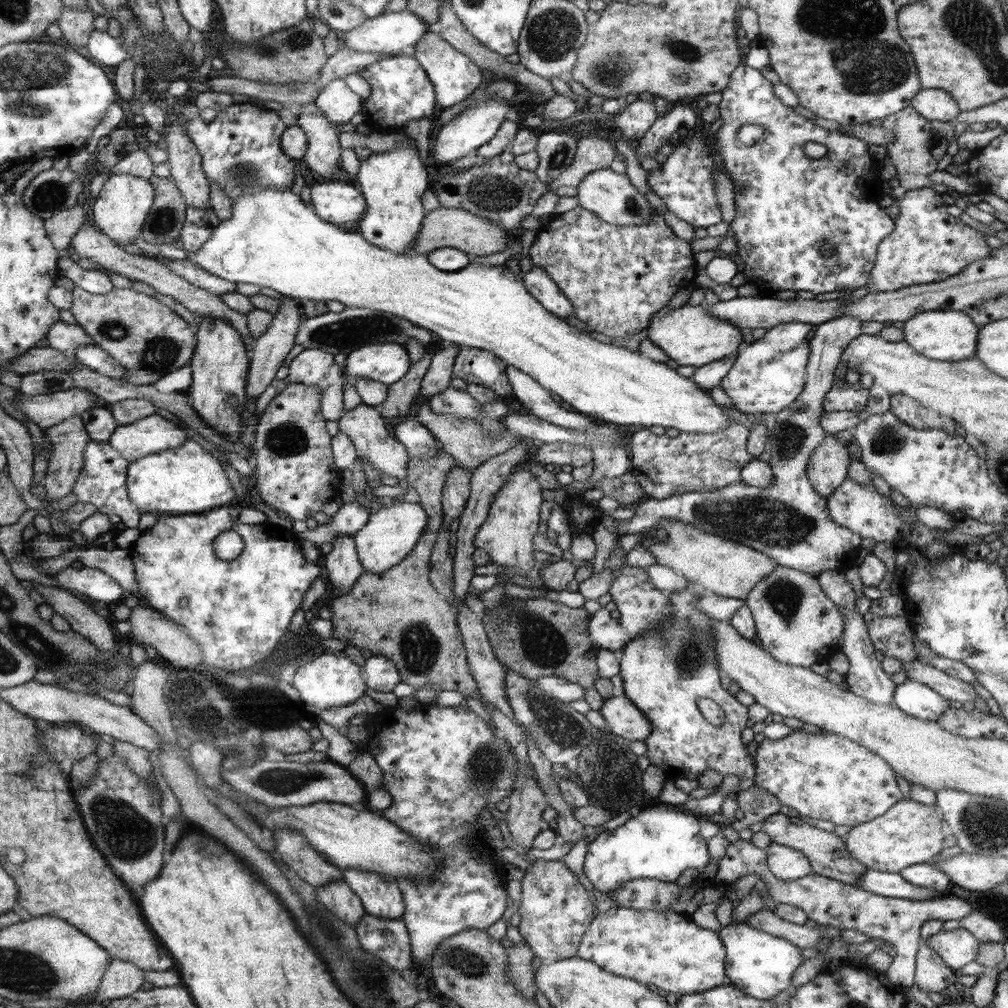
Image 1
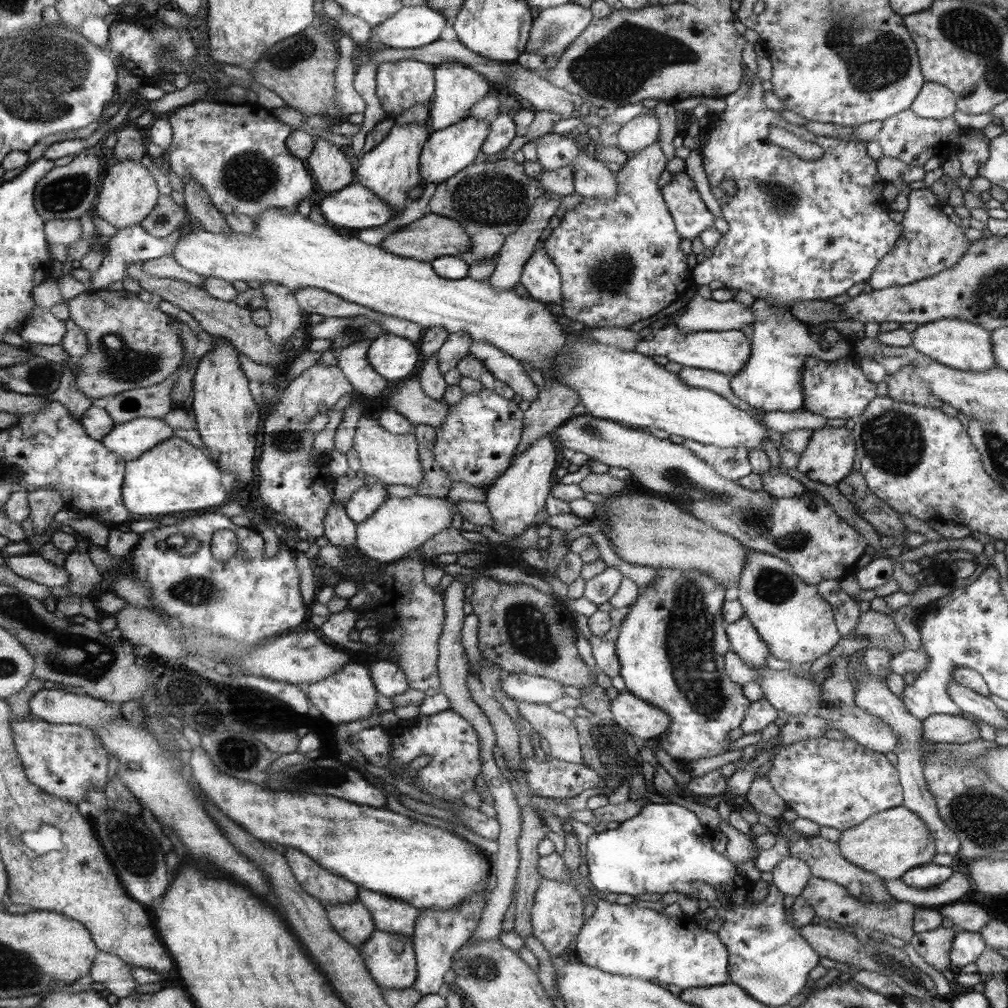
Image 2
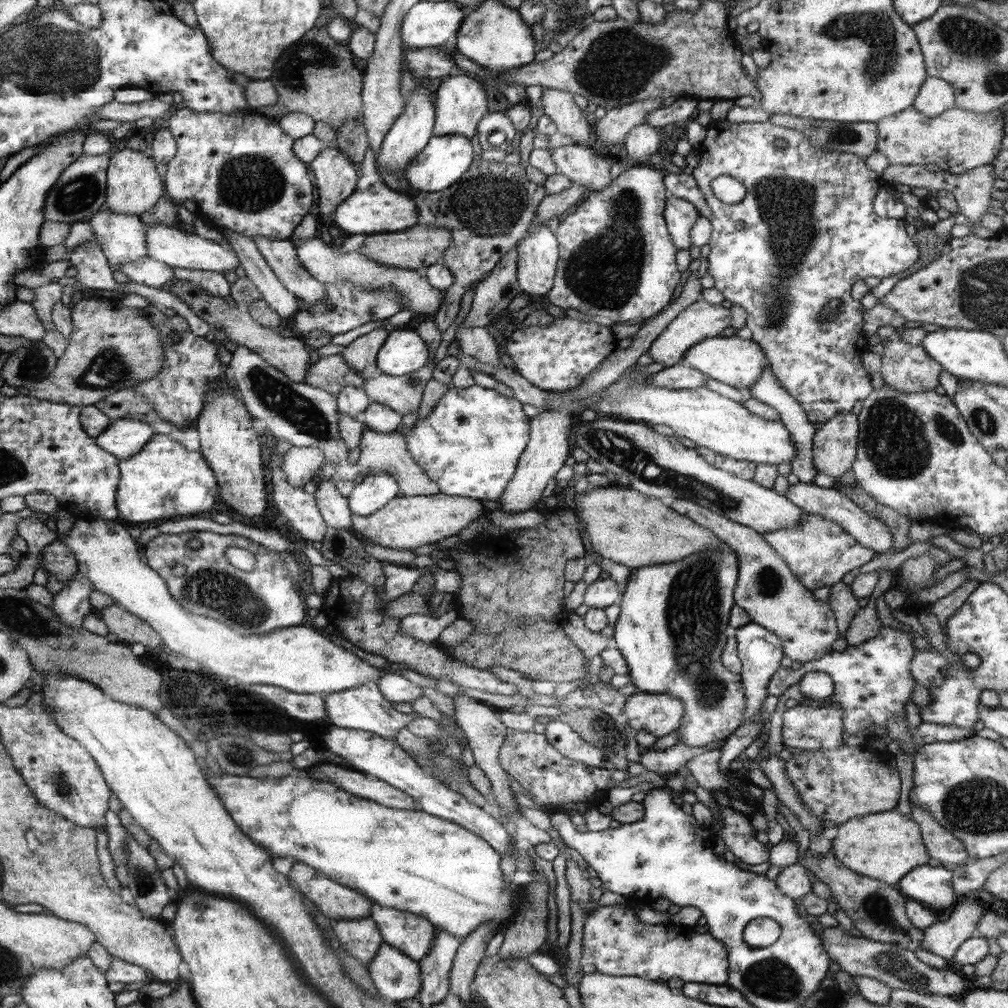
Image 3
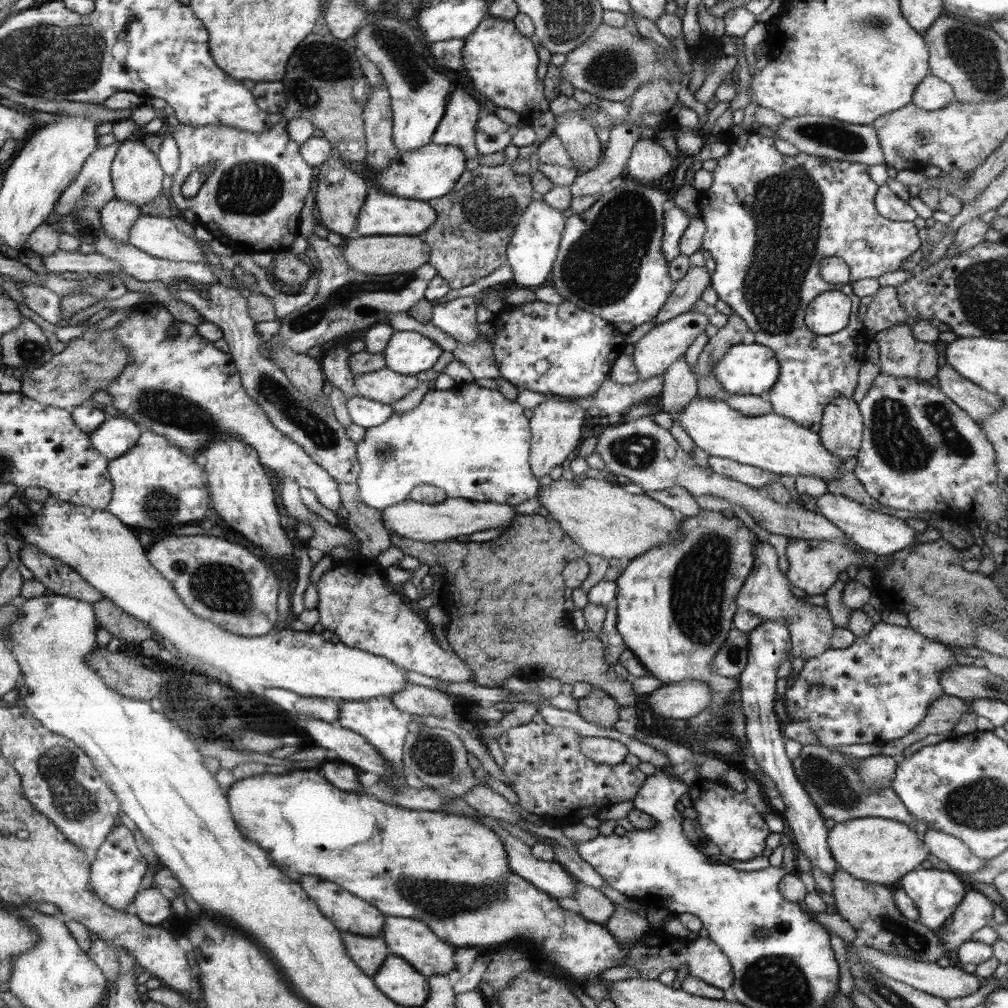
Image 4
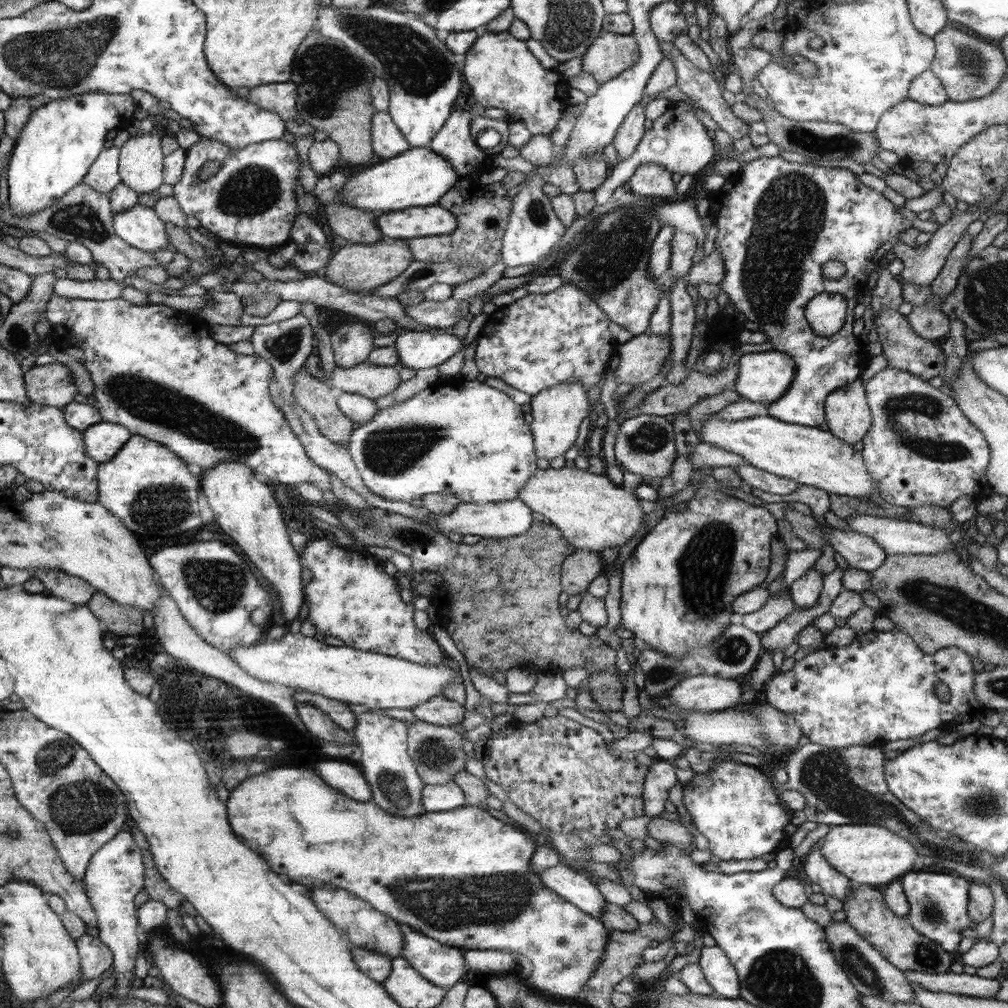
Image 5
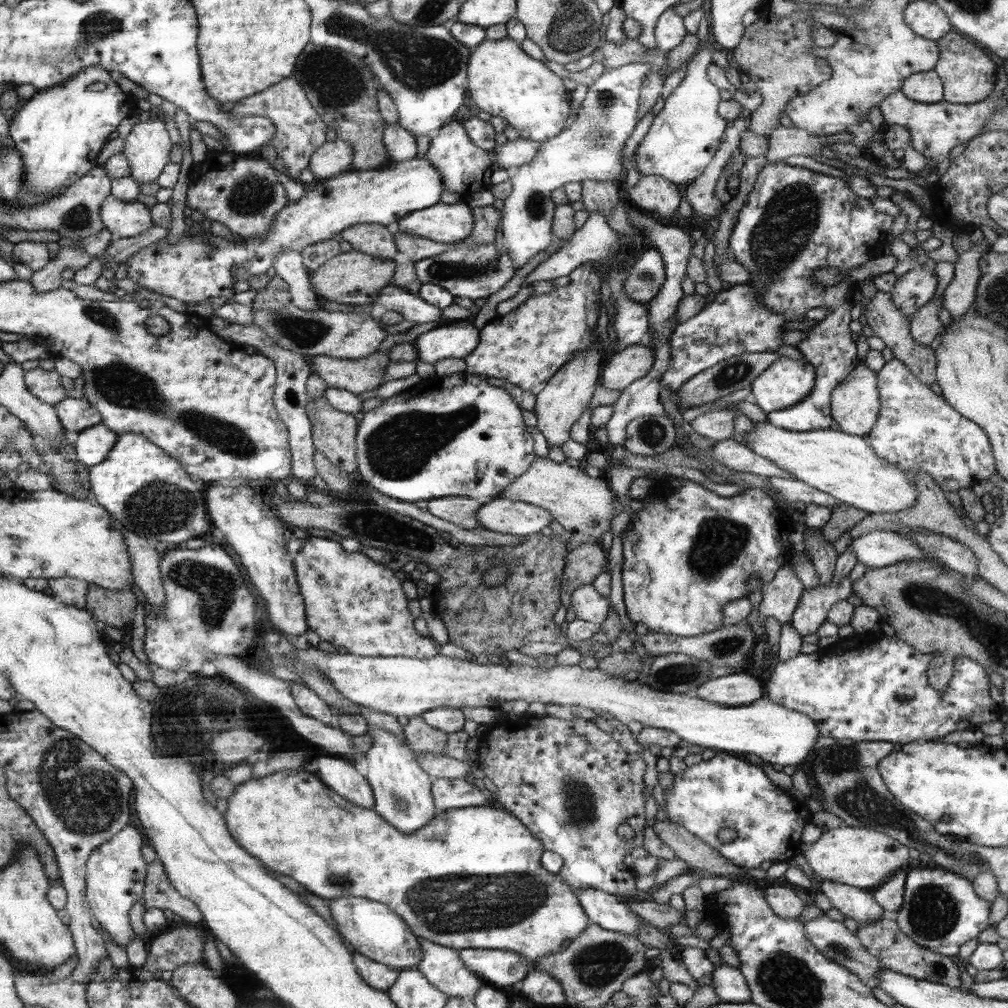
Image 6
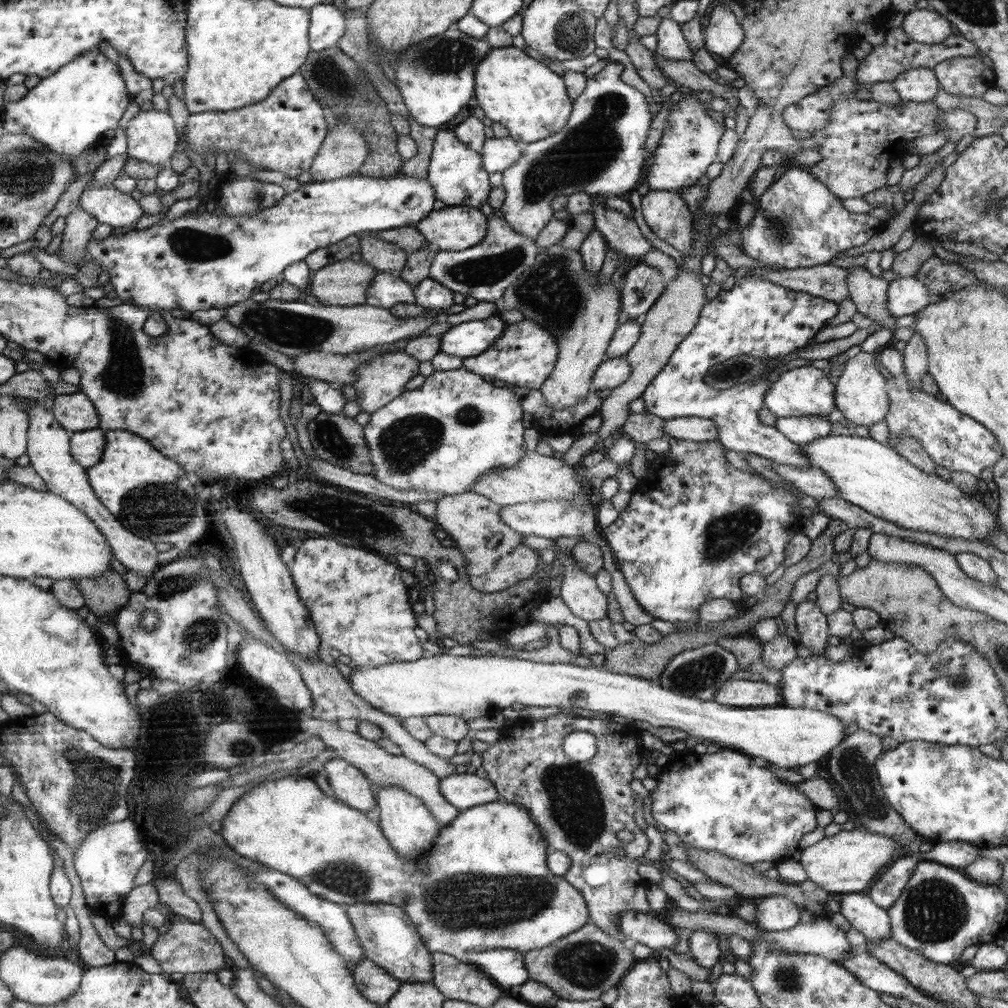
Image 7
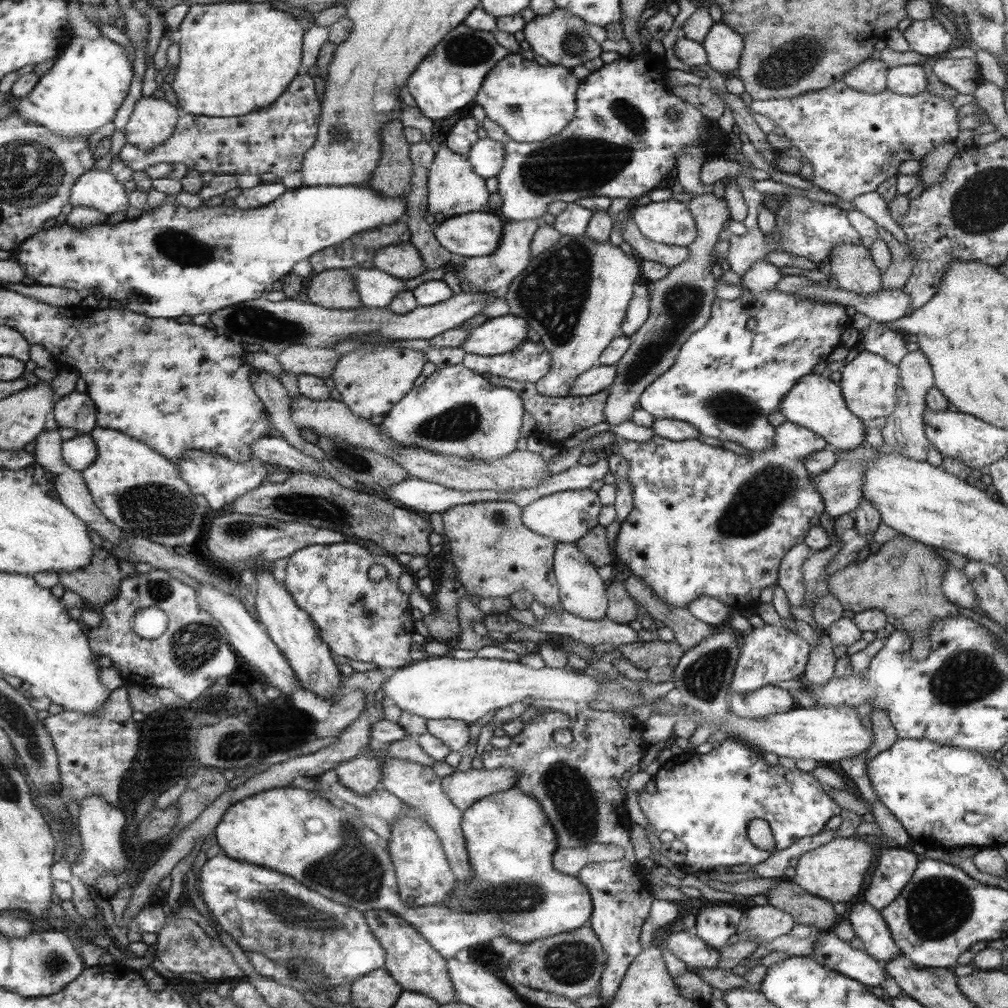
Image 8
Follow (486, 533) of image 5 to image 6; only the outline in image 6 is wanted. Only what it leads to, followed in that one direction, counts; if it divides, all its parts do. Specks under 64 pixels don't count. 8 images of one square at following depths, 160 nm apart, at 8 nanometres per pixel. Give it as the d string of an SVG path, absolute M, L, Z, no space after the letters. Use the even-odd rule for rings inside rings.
M498 497L477 510L479 524L502 534L528 537L540 533L554 520L550 511L527 502Z

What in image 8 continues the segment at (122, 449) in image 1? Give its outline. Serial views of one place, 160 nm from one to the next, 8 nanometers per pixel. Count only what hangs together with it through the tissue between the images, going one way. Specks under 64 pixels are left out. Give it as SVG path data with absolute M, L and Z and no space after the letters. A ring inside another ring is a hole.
M82 433L62 443L62 458L76 470L88 469L97 460L97 444L90 433Z

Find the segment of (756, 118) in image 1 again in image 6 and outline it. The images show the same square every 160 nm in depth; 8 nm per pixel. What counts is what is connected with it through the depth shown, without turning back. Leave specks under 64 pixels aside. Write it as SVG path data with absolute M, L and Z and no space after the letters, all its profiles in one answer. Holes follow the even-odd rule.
M785 162L767 163L758 174L754 188L746 196L746 203L738 210L736 224L729 236L733 259L750 273L750 280L746 284L761 294L759 300L764 306L768 306L776 314L781 314L788 321L800 320L810 308L824 307L829 310L829 315L816 323L811 330L804 331L805 338L795 345L816 370L816 381L811 393L803 401L788 408L767 413L770 424L798 432L835 427L830 406L831 392L849 377L860 361L857 344L852 340L852 332L849 329L853 304L846 300L848 291L855 285L850 280L844 280L838 286L826 288L814 280L814 272L816 268L850 271L850 268L862 266L869 260L880 257L889 244L888 230L893 224L894 217L878 212L870 200L852 192L850 186L840 178L800 166L790 166Z

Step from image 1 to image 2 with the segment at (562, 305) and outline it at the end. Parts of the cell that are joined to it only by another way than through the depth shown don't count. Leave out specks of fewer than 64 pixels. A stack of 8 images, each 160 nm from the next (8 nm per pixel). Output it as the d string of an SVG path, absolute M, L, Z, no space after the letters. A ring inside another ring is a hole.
M543 248L534 251L525 262L520 283L531 298L538 302L547 305L557 304L563 300L561 274L556 263Z

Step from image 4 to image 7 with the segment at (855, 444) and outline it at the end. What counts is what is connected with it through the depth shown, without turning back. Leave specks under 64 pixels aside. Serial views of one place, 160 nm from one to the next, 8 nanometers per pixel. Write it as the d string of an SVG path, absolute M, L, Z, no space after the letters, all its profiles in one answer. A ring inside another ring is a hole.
M860 351L844 364L842 374L834 381L835 408L840 410L846 420L857 426L873 428L886 418L890 401L887 397L888 380L884 377L874 360L875 353Z

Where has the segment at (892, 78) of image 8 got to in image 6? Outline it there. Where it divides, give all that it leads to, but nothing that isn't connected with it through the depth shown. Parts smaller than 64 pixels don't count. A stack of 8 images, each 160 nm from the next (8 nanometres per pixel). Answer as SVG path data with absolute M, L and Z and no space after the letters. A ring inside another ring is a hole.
M934 70L911 74L903 81L901 91L916 102L937 103L943 101L943 82Z

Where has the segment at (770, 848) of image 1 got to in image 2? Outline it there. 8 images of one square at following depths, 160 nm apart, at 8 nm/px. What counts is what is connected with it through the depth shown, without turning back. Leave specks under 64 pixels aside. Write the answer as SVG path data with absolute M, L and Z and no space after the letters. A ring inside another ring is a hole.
M795 856L782 859L771 872L774 886L777 886L778 890L783 892L782 894L793 897L802 894L802 889L812 877L812 868L809 863Z

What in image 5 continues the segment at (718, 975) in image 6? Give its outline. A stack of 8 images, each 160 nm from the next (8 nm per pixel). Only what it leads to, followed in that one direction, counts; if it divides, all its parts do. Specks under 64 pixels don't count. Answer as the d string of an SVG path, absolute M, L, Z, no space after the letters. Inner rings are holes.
M718 945L702 946L697 963L705 974L706 982L715 990L715 996L731 999L740 997L741 981L737 969Z

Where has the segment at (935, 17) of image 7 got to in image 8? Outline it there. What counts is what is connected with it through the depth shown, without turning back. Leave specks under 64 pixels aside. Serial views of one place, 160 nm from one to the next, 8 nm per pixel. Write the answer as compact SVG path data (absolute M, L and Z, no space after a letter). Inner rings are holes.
M934 17L915 20L903 30L909 42L909 50L931 58L940 58L940 54L952 50L955 42L952 33Z

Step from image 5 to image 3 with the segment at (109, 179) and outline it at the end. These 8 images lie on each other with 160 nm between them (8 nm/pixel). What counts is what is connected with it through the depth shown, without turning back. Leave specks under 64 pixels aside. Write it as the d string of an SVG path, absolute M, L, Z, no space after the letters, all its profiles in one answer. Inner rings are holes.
M110 153L102 156L82 155L74 160L46 193L44 208L46 221L62 222L72 226L78 221L89 220L104 208L106 202L106 170L110 164Z

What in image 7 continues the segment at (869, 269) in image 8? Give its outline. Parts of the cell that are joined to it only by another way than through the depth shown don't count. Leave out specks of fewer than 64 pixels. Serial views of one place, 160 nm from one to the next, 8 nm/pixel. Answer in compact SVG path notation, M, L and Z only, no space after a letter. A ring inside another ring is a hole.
M866 266L850 267L846 277L847 294L857 306L857 312L868 316L873 322L881 324L881 328L893 330L893 342L908 342L915 333L915 328L896 327L896 317L887 309L887 289L889 282L883 277L876 278L870 274Z

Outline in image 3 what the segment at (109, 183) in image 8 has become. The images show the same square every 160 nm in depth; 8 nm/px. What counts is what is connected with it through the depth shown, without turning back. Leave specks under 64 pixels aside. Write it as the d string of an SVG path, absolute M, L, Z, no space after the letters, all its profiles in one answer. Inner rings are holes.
M152 225L146 231L147 255L160 262L169 264L173 268L190 268L195 270L206 270L210 273L230 273L236 271L241 265L238 254L234 250L224 248L218 241L200 237L199 235L187 233L181 226Z

